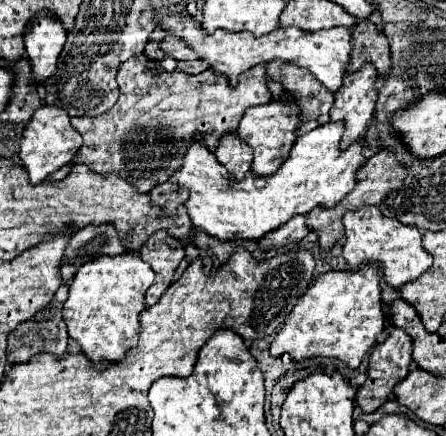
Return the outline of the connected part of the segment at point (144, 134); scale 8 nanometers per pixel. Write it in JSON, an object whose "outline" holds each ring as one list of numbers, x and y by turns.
{"outline":[[146,55,134,57,120,65,118,69,118,85,120,85,120,97,118,103,98,115,98,117,74,117,72,127,82,135,84,145,76,155,76,163,86,163,96,173,118,173,124,181,130,181,130,185,136,185,140,193,148,193,160,183,166,183,172,173,182,165,182,141,202,139,208,149,216,149,220,137,224,133,230,133,236,129,240,117,248,107,264,105,272,101,272,95,266,85,266,69,264,65,256,65,236,77,232,83,226,75,216,75,212,69,206,69,198,75,188,75,182,71,164,71,160,67,160,61,152,61]]}

